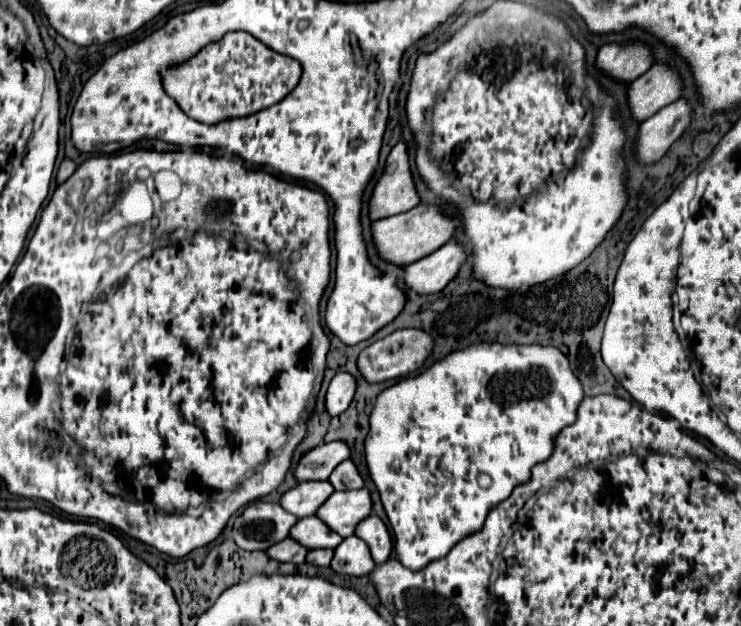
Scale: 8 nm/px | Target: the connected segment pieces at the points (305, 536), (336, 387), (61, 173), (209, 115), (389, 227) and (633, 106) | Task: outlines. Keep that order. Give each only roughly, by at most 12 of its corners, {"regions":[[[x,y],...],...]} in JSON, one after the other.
{"regions":[[[316,514],[300,518],[290,536],[306,548],[336,548],[344,538]],[[338,372],[326,394],[330,416],[346,412],[356,394],[356,378]],[[64,158],[58,168],[56,182],[64,180],[74,174],[76,162]],[[230,32],[164,74],[204,124],[284,100],[302,66]],[[420,204],[372,224],[380,258],[402,266],[454,236],[442,208]],[[652,66],[626,90],[632,120],[676,102],[672,68]]]}

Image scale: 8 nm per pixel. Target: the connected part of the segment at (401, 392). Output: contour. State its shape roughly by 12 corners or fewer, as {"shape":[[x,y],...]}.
{"shape":[[472,344],[378,396],[366,464],[422,570],[552,454],[558,348]]}

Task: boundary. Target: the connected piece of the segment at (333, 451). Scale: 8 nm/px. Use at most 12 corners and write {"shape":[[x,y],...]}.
{"shape":[[342,440],[302,456],[296,480],[328,480],[350,458]]}

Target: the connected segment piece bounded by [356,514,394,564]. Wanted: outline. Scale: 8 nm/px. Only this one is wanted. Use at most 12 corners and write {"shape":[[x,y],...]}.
{"shape":[[370,514],[356,536],[370,546],[376,564],[384,564],[394,548],[386,524]]}

